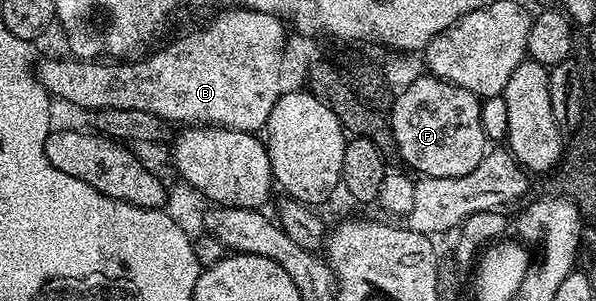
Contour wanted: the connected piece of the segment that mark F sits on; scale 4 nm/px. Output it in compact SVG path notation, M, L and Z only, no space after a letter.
M424 75L415 79L415 83L411 83L406 90L398 94L387 113L389 126L393 128L393 138L397 144L399 157L410 165L408 168L414 174L421 177L463 176L475 170L487 152L481 118L481 102L482 98L450 81L441 81L432 75Z

